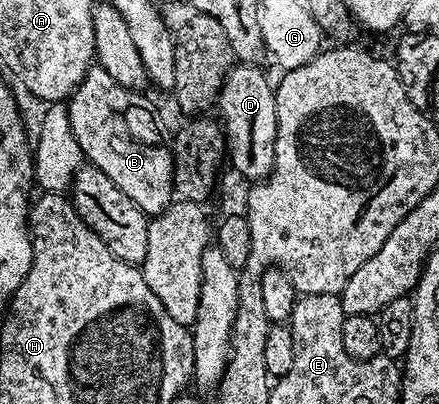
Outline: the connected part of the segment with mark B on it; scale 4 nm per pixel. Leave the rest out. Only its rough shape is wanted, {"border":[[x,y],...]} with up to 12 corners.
{"border":[[95,64],[66,105],[84,159],[137,208],[173,201],[146,93]]}

